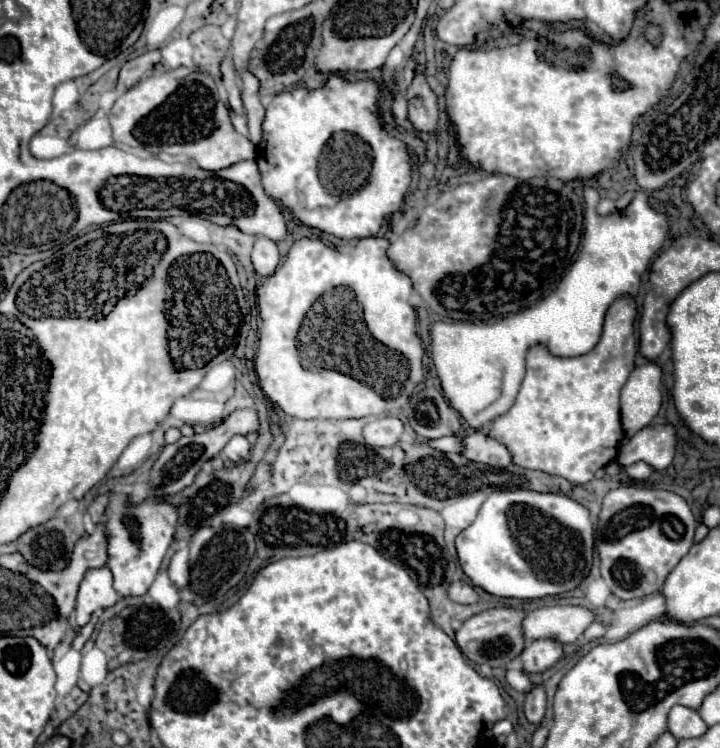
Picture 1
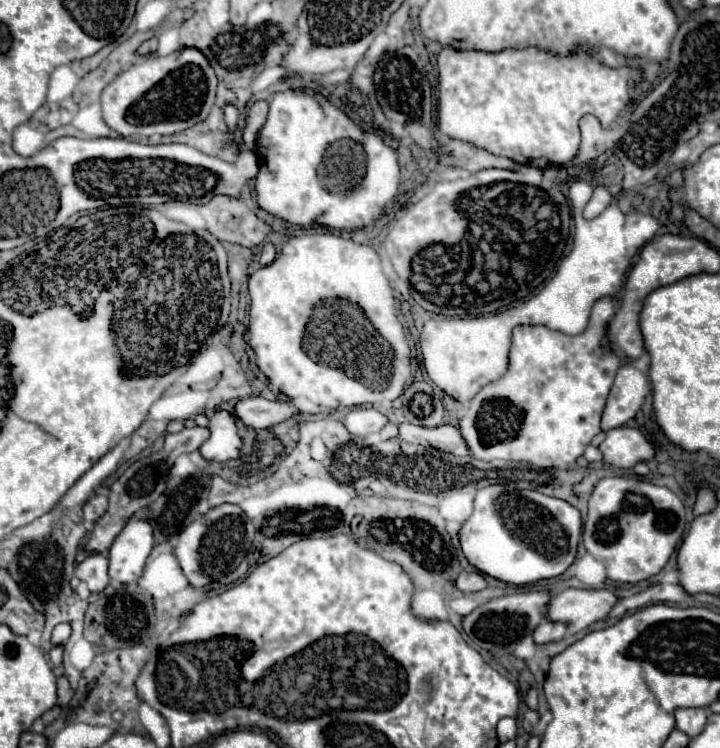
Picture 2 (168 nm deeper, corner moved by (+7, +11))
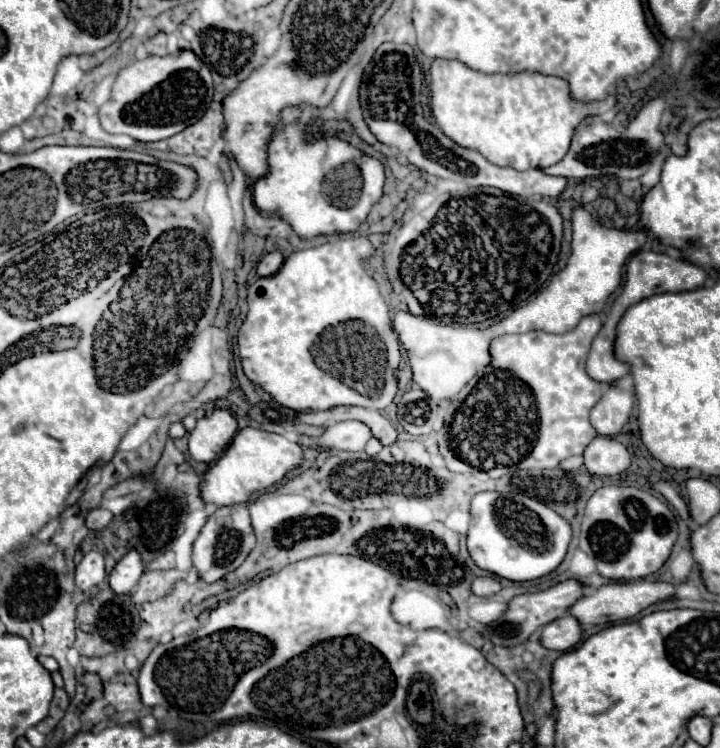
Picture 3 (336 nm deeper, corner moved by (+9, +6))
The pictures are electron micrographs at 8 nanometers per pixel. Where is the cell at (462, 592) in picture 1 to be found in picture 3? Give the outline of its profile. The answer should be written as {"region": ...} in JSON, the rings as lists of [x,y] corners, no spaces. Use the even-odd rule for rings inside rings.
{"region":[[[475,578],[471,584],[471,592],[477,596],[491,596],[501,590],[501,584],[495,578]]]}

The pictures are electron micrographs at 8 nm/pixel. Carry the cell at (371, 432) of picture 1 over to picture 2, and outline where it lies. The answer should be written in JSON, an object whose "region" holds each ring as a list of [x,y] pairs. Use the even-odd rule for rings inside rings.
{"region":[[[351,409],[343,417],[343,423],[345,423],[345,427],[347,427],[349,433],[363,437],[363,435],[381,431],[383,425],[387,425],[387,417],[381,415],[375,409]]]}

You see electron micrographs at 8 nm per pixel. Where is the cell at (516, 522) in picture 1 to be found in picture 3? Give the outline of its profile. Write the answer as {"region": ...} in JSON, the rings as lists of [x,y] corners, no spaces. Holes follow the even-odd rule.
{"region":[[[479,492],[471,500],[467,550],[473,562],[507,580],[527,582],[551,574],[565,558],[571,524],[543,502],[517,492]]]}

